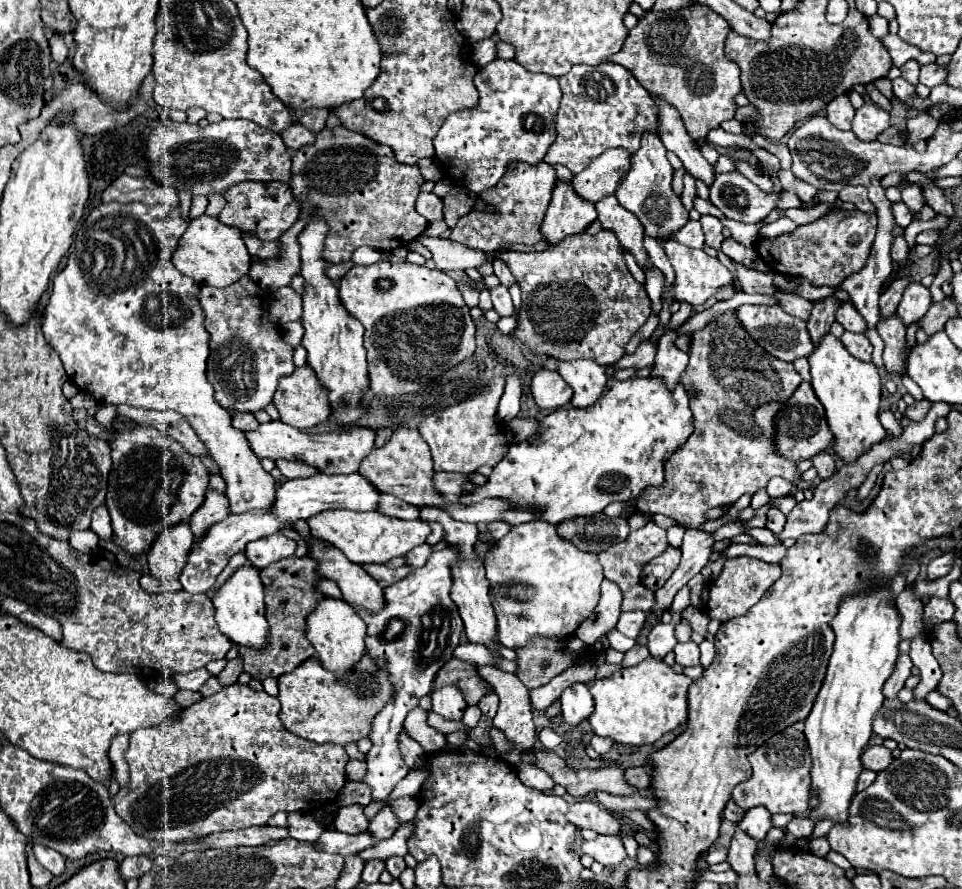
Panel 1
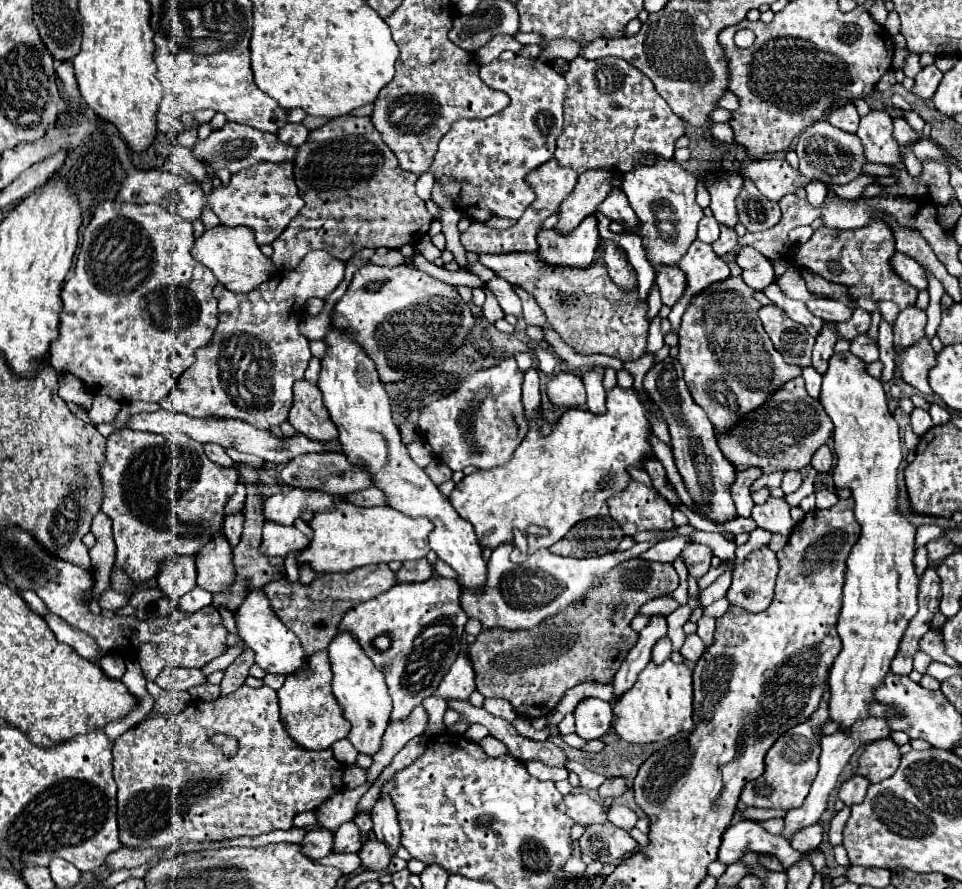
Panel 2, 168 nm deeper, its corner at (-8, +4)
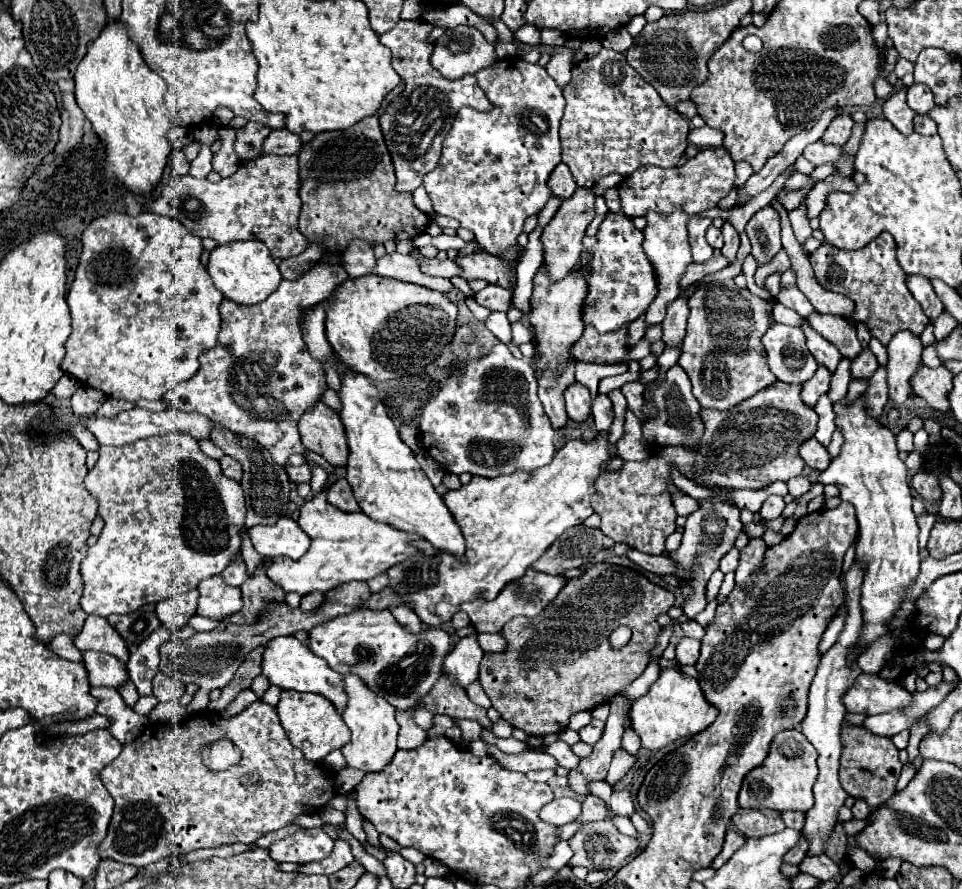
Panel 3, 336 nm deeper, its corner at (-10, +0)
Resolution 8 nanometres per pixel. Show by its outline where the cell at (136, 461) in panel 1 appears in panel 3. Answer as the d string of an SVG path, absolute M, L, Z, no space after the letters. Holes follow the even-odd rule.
M171 432L165 436L151 436L145 440L137 440L125 446L101 446L99 448L99 460L95 468L85 478L87 490L99 500L99 514L105 520L105 528L99 534L99 540L95 546L89 546L87 558L81 560L81 576L83 576L83 596L81 596L81 608L87 614L107 618L109 614L129 614L139 610L143 604L157 604L163 598L171 598L189 590L195 590L205 578L211 578L215 574L221 574L235 556L241 556L241 530L245 530L245 496L239 482L223 476L221 466L217 460L205 456L193 436L187 436L183 432Z

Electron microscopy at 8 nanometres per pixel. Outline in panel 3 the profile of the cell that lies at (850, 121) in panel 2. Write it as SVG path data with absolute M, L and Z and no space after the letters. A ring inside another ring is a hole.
M847 114L837 116L837 118L829 124L829 128L825 130L825 134L823 134L825 144L843 146L843 144L847 142L847 138L851 136L851 128L853 128L853 120L851 120L851 116L847 116Z

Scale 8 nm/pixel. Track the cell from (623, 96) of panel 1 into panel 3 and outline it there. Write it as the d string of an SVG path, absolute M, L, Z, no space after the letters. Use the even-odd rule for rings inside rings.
M601 48L595 58L581 60L573 66L573 78L565 86L563 96L567 100L565 116L561 120L561 146L563 146L563 162L569 166L579 188L591 190L595 180L607 174L631 176L641 166L659 166L673 168L679 164L685 148L689 122L669 108L657 94L657 90L641 80L641 76L627 64L625 54Z

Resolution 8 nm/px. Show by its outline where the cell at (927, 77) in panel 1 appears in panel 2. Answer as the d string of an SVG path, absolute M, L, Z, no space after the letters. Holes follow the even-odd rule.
M931 64L929 68L923 68L923 70L917 74L917 78L915 78L917 96L923 98L923 100L925 100L925 98L931 98L931 96L935 94L935 90L937 90L941 78L943 78L943 72L941 72L935 64Z

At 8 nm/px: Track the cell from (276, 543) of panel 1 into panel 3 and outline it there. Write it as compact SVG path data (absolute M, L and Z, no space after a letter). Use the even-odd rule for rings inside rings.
M281 518L271 526L247 528L247 534L255 550L267 558L287 556L291 560L299 560L311 544L309 536L291 518Z

